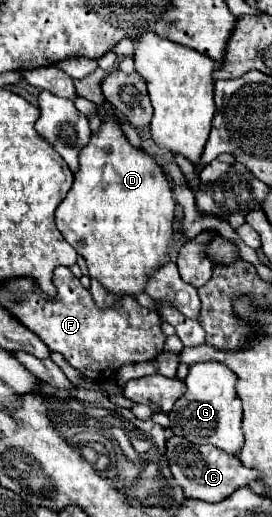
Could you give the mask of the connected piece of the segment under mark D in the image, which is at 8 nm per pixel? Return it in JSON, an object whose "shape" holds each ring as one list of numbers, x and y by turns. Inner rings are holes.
{"shape":[[112,117,104,119,100,129,90,135,88,145,82,147,78,157,80,167,74,173,72,189,56,209,56,227,76,249,76,253,86,259,92,279,98,279,112,293,136,295,138,291,144,291,172,241,174,193,170,181,158,161,150,153,134,147,126,139,120,121]]}

